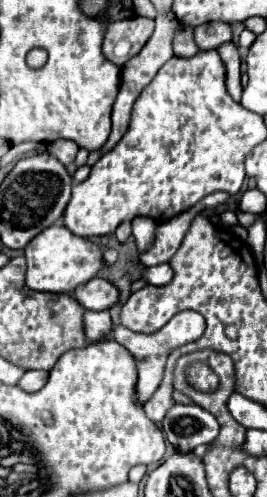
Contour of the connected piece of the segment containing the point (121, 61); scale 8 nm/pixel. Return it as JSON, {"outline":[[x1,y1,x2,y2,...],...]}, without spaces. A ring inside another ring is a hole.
{"outline":[[138,16,136,20,126,20,126,22,112,22,108,26,108,32,106,32,104,44,102,44,104,56,110,62,114,62,116,66,124,66,126,60,136,56,144,48,144,44,150,40,150,36,154,32,154,24,156,22,152,18,144,18,144,16],[120,40,128,40,130,42,130,52,124,58,118,58,114,54,114,46]]}

